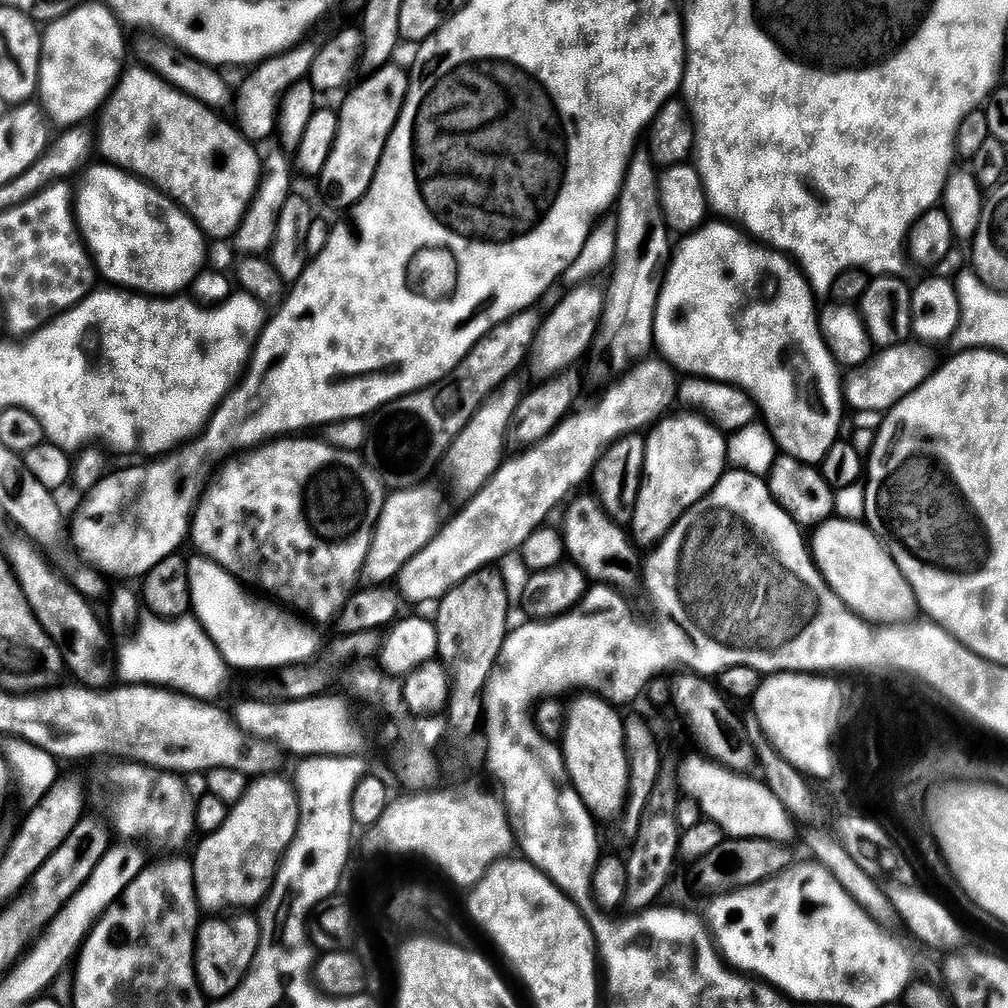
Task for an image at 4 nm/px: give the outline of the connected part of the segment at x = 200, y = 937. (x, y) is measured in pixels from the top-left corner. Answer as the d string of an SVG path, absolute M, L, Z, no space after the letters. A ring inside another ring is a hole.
M236 914L233 920L208 918L200 925L196 934L196 979L205 997L218 1001L241 984L252 968L254 958L260 949L262 924L252 914Z

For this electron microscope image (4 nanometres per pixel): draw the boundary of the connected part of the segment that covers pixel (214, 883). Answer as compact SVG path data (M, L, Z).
M277 774L257 775L242 794L242 798L231 805L225 824L221 828L203 837L200 849L196 852L196 860L191 861L196 883L196 898L205 913L220 914L223 908L232 910L248 910L251 904L265 899L272 891L272 881L288 851L292 840L300 829L300 794L295 783Z

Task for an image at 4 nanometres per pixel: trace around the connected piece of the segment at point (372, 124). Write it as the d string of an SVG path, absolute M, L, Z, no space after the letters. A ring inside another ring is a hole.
M396 62L377 67L373 72L369 80L357 83L347 93L338 109L340 130L322 173L322 179L332 187L337 202L345 206L359 204L370 190L410 89L409 73L407 76Z

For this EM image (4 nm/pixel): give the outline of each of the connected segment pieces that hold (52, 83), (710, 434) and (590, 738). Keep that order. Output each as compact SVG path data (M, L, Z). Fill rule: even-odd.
M81 3L76 9L45 27L41 37L40 87L38 96L45 113L56 118L63 126L76 126L88 116L93 116L103 107L108 96L115 89L119 76L123 71L122 62L126 56L125 29L119 17L105 3Z
M669 415L647 433L640 490L630 516L631 535L638 540L640 536L641 545L658 544L679 522L682 514L686 514L686 510L695 506L719 482L729 467L729 441L725 433L711 419L697 415Z
M584 694L584 708L576 708L576 712L566 712L566 722L568 725L564 728L564 746L562 745L562 753L564 761L568 767L568 772L572 775L572 785L578 790L580 797L584 799L584 805L587 806L588 811L592 813L593 817L601 818L600 816L617 816L625 809L626 801L628 799L628 777L629 777L629 753L624 744L624 726L625 721L622 716L616 712L617 709L609 704L607 700L596 704L596 712L588 712L588 704L592 704L592 694Z

